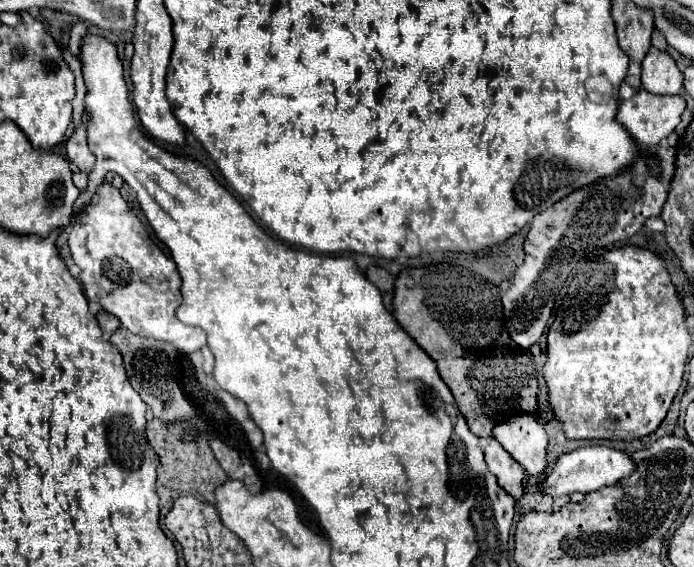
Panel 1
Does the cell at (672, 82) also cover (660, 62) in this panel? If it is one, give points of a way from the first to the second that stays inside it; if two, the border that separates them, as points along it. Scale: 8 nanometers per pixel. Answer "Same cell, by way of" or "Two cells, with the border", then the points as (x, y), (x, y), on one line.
Same cell, by way of (673, 67)

